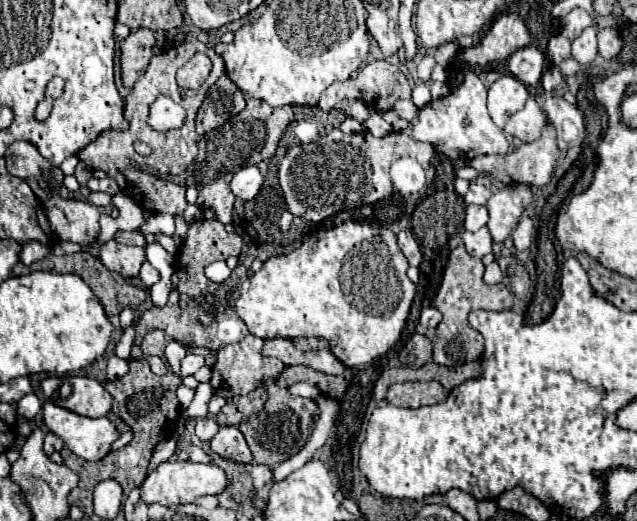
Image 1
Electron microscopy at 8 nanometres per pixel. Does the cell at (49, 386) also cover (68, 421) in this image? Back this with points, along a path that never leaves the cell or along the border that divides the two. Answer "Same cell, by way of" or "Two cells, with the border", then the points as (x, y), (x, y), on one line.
Two cells, with the border (44, 401), (54, 403), (56, 406), (65, 408), (70, 412), (75, 412), (80, 416), (95, 419), (107, 417)

